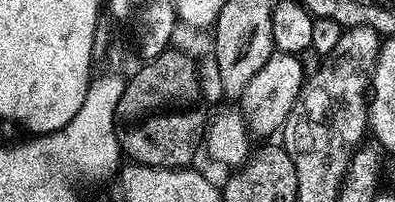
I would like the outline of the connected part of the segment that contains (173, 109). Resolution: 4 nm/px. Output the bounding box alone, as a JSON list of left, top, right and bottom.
[114,47,208,169]

